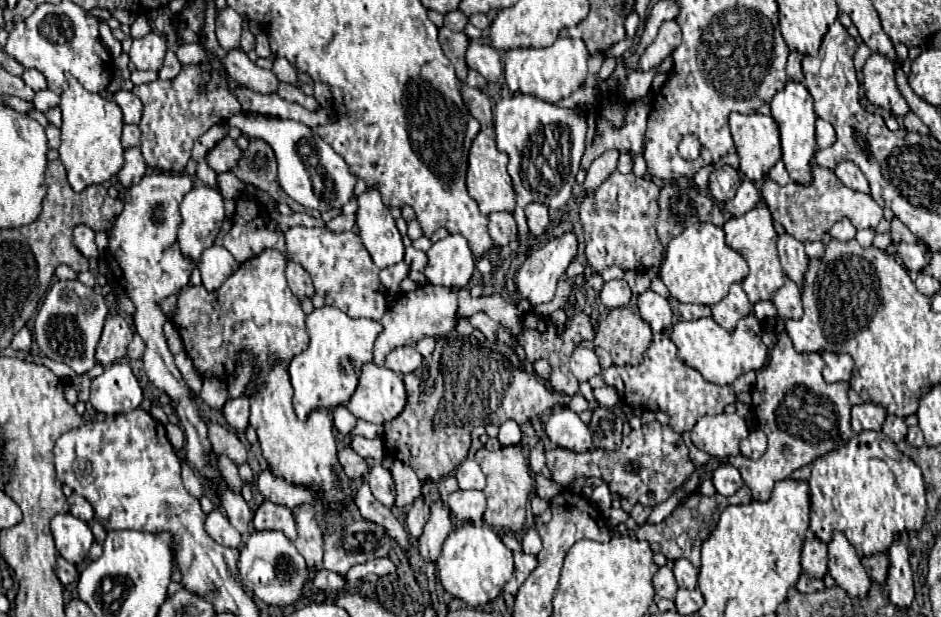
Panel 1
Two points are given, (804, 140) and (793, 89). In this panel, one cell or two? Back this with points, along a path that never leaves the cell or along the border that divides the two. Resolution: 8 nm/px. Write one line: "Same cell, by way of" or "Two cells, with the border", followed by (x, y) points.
Same cell, by way of (798, 130), (788, 93)

